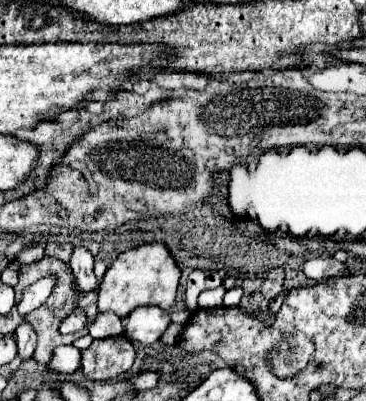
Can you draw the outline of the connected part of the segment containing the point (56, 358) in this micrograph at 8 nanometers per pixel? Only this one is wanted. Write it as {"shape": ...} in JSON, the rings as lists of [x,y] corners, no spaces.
{"shape":[[[58,346],[52,352],[48,370],[58,374],[74,374],[76,370],[80,370],[80,350],[76,350],[74,346]]]}

